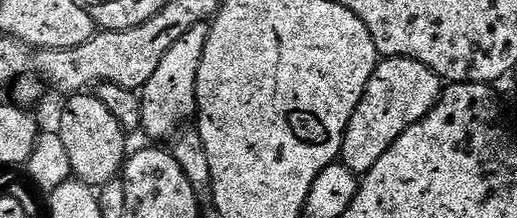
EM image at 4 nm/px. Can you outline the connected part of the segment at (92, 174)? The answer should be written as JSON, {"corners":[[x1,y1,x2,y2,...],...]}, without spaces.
{"corners":[[76,94,69,100,72,101,65,106,60,116,58,131,62,146,66,146,66,154,70,154,73,177,89,186,106,185,121,175,126,163,126,133,96,95]]}

